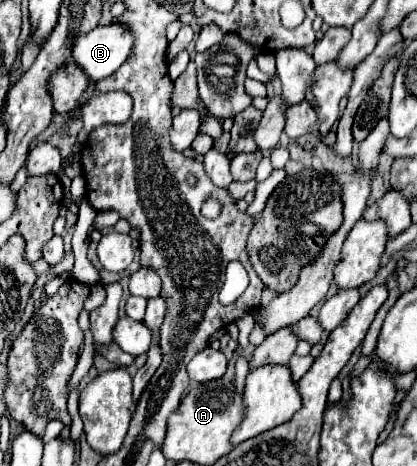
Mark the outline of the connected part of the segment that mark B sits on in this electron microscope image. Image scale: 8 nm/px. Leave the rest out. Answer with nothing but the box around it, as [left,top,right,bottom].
[72,25,132,81]

